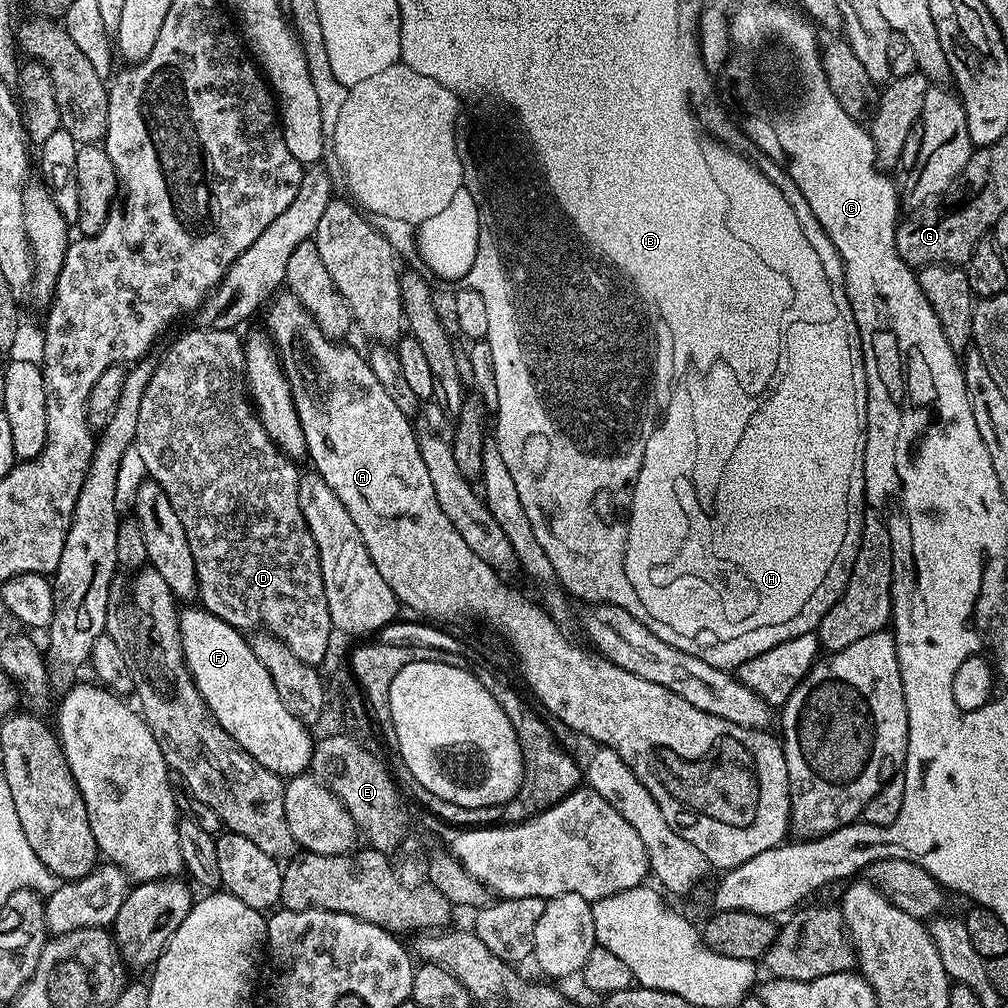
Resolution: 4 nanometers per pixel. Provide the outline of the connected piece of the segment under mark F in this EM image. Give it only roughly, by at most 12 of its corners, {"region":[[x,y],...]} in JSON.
{"region":[[181,607],[184,665],[212,716],[276,776],[314,736],[245,635]]}

